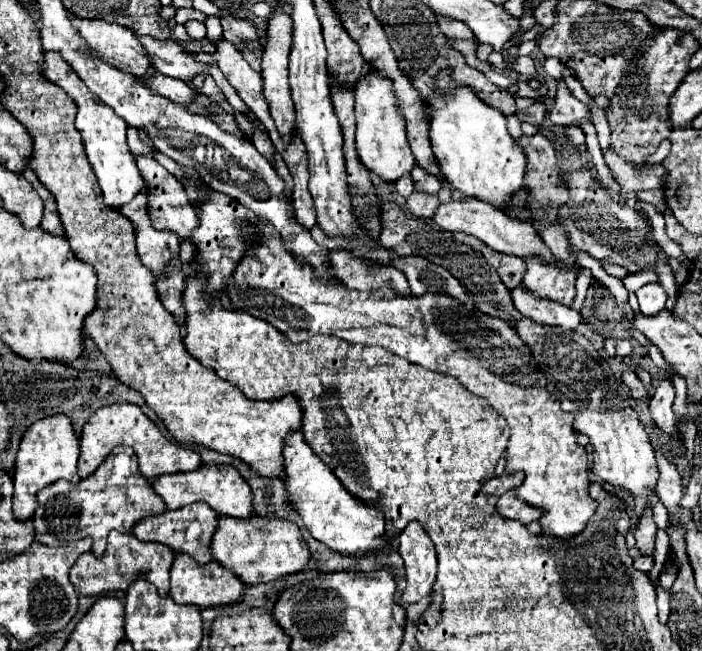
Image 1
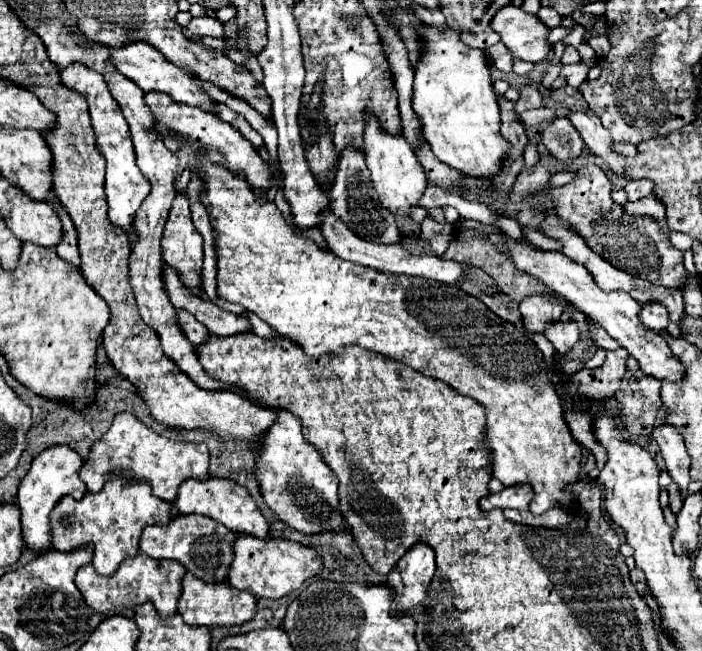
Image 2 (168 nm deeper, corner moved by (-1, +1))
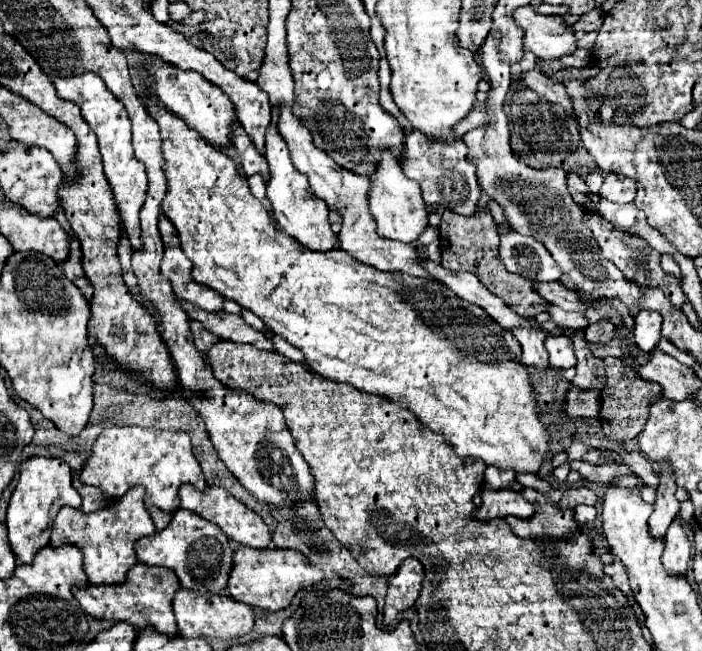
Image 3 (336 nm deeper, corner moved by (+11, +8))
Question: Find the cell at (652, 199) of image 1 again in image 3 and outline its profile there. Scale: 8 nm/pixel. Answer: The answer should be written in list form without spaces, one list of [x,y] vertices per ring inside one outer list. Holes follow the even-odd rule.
[[[608,176],[604,178],[604,184],[600,188],[600,196],[618,204],[628,204],[634,200],[636,196],[636,184],[632,184],[632,180],[628,180],[626,176]]]

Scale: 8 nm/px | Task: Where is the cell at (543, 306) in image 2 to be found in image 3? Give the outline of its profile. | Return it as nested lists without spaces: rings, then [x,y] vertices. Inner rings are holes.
[[[528,318],[530,326],[514,328],[512,334],[522,346],[522,358],[520,362],[524,366],[536,366],[536,368],[546,368],[548,366],[548,352],[544,348],[544,338],[546,332],[540,328],[540,322],[536,318]]]

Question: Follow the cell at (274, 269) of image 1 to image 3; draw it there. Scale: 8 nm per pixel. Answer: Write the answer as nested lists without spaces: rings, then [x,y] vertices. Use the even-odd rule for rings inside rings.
[[[146,102],[148,112],[152,114],[152,118],[158,122],[160,126],[160,134],[162,134],[162,152],[164,152],[164,174],[168,178],[168,192],[162,204],[164,214],[172,220],[172,224],[176,226],[178,234],[180,234],[180,242],[182,242],[182,250],[184,254],[194,262],[192,268],[192,278],[194,282],[208,286],[212,290],[216,290],[218,294],[222,294],[228,300],[238,302],[242,308],[248,308],[250,312],[254,312],[272,332],[280,334],[282,338],[286,338],[294,348],[302,350],[304,354],[304,362],[312,372],[318,372],[320,376],[328,378],[328,380],[336,380],[336,382],[348,382],[360,390],[372,392],[372,394],[380,394],[380,396],[390,396],[390,400],[396,400],[398,404],[404,404],[408,408],[412,408],[412,412],[416,412],[416,416],[420,416],[420,420],[432,428],[432,432],[442,432],[446,438],[450,438],[450,444],[454,446],[454,452],[462,458],[474,458],[474,460],[482,460],[488,466],[496,466],[498,470],[514,470],[516,474],[520,472],[530,472],[530,474],[538,474],[540,468],[544,466],[544,462],[548,460],[548,452],[550,452],[550,432],[546,430],[546,426],[542,424],[540,416],[538,416],[538,400],[536,400],[536,390],[530,382],[530,374],[526,370],[524,364],[518,362],[520,358],[520,344],[510,338],[512,332],[506,328],[500,328],[500,324],[496,324],[496,320],[492,320],[482,308],[476,308],[474,304],[468,304],[466,300],[460,300],[460,296],[456,296],[454,292],[450,292],[444,284],[440,284],[438,280],[426,280],[426,278],[416,278],[404,272],[380,272],[378,268],[372,268],[356,258],[352,258],[348,252],[344,252],[342,248],[334,248],[328,252],[318,252],[318,250],[308,250],[306,246],[302,246],[296,238],[280,232],[280,228],[276,228],[276,222],[272,218],[272,206],[268,204],[268,200],[258,200],[252,196],[248,180],[238,172],[238,162],[232,160],[230,156],[226,156],[220,148],[210,146],[196,130],[188,128],[184,124],[184,120],[180,120],[178,116],[170,114],[168,110],[160,108],[154,102]]]

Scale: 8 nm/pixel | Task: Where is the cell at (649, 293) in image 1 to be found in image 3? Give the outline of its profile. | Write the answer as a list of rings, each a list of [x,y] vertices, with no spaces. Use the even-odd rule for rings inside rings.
[[[640,310],[634,316],[634,342],[642,352],[652,350],[660,340],[660,324],[662,316],[652,310]]]

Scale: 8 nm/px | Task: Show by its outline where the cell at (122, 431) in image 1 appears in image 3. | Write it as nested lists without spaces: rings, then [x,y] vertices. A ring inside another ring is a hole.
[[[108,426],[96,438],[92,454],[80,470],[80,482],[100,488],[104,494],[118,498],[126,488],[142,484],[146,488],[146,504],[154,504],[164,512],[174,512],[178,504],[178,486],[190,482],[206,488],[200,464],[192,454],[190,436],[180,430],[154,430],[140,426]]]

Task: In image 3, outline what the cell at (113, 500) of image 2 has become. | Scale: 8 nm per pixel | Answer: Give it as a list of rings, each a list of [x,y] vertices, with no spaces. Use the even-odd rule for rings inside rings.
[[[136,486],[130,488],[124,496],[116,498],[114,504],[96,510],[96,512],[82,512],[80,508],[62,506],[58,516],[54,518],[50,544],[76,544],[84,552],[84,572],[92,584],[118,584],[124,582],[124,574],[132,564],[136,564],[134,542],[142,536],[154,534],[154,522],[144,504],[144,488]]]

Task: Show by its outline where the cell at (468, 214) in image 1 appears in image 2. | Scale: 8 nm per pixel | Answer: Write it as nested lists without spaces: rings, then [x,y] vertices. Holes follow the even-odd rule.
[[[492,233],[488,235],[492,243],[504,245],[510,249],[510,255],[516,263],[516,267],[528,271],[536,279],[540,279],[544,285],[552,287],[558,295],[574,303],[578,309],[582,309],[590,319],[600,323],[612,339],[616,339],[640,365],[644,375],[650,375],[658,381],[680,381],[684,377],[684,365],[672,355],[666,339],[662,335],[656,335],[652,331],[646,331],[640,323],[640,303],[636,303],[628,293],[622,291],[600,291],[596,283],[592,281],[592,275],[584,265],[574,263],[566,255],[560,255],[558,251],[536,251],[528,243],[516,243],[508,239],[504,233]]]

